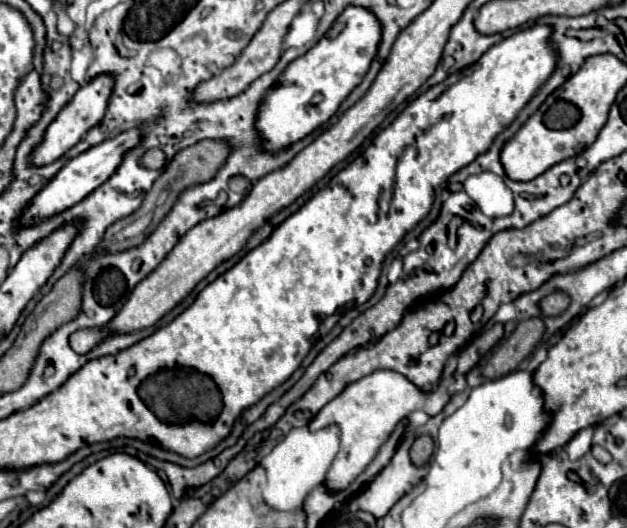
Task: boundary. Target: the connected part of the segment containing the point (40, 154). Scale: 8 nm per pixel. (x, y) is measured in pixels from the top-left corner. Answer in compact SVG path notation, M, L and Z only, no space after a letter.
M99 74L95 78L91 78L87 84L83 84L77 94L73 96L73 100L57 114L57 118L51 122L51 126L47 128L45 132L45 138L43 142L33 150L31 154L31 162L35 166L45 166L45 164L51 164L55 162L57 158L61 158L69 148L73 148L93 126L97 126L103 116L105 116L105 110L107 110L107 104L109 104L109 98L111 98L111 92L113 92L113 76L111 74Z

